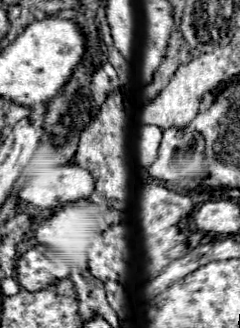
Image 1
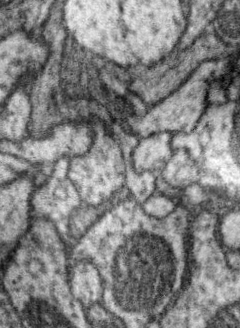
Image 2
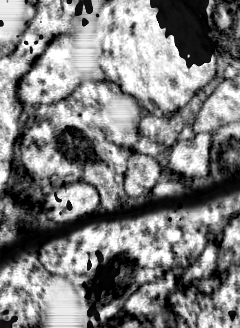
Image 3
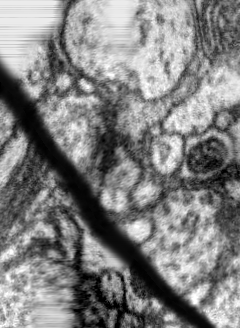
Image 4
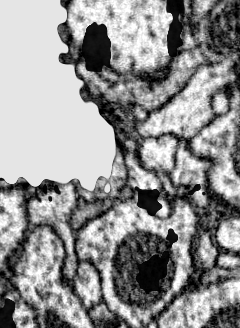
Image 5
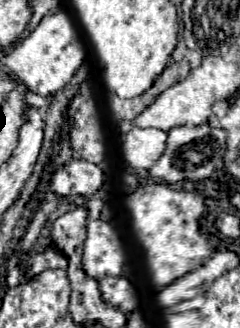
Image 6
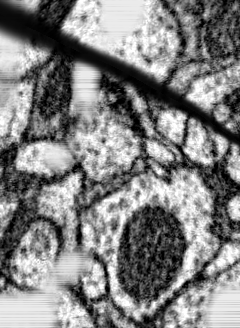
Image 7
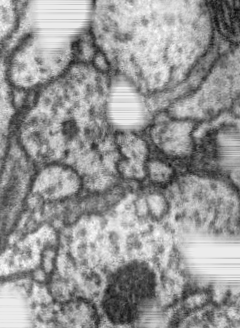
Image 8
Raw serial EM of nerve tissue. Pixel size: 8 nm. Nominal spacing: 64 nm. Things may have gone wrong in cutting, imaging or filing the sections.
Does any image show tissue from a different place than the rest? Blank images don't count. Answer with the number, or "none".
none

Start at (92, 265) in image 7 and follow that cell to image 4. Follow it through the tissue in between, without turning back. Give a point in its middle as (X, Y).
(112, 287)

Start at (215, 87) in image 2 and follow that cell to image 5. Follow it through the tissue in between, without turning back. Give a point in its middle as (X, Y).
(220, 101)

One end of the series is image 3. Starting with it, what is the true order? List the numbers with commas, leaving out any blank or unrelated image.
3, 8, 4, 6, 1, 7, 5, 2

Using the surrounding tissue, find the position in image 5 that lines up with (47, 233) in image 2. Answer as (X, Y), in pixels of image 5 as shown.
(52, 233)

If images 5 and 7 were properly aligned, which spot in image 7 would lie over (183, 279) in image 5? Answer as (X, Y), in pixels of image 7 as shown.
(197, 259)

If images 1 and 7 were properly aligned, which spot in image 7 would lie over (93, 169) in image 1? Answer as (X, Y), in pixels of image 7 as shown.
(75, 148)

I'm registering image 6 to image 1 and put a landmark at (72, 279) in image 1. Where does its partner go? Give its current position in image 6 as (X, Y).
(68, 275)

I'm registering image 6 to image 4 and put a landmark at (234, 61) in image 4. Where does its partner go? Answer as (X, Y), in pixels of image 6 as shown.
(227, 55)

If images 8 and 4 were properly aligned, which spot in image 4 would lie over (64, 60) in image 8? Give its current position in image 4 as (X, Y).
(45, 83)

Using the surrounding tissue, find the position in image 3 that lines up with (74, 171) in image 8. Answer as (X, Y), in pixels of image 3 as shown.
(89, 187)

